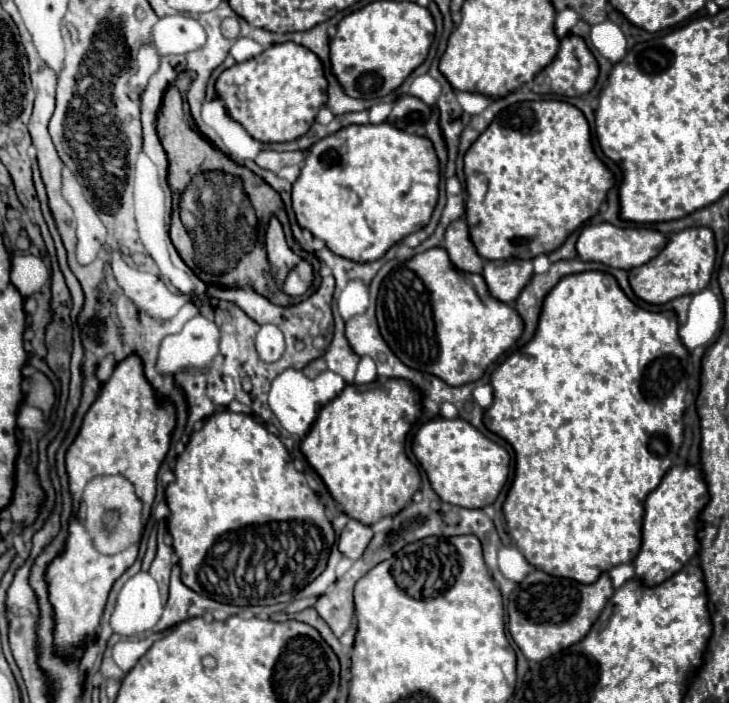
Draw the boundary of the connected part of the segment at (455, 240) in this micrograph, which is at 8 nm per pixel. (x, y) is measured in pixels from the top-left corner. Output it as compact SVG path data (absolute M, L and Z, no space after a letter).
M463 218L457 222L451 222L445 230L443 248L447 250L453 266L461 272L475 272L481 274L483 270L483 258L475 252L471 240L469 240L469 228Z

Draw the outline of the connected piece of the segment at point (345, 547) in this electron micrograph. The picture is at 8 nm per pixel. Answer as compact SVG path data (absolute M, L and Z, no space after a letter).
M349 520L349 524L343 528L339 536L339 552L349 560L357 560L361 558L371 538L373 538L373 530L369 526L363 526L357 520Z

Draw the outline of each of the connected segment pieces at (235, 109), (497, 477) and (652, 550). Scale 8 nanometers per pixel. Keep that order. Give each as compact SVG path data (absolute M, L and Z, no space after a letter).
M283 42L269 46L263 54L235 64L221 72L221 76L215 80L215 94L225 102L225 108L229 116L239 122L255 140L259 142L291 142L301 138L309 126L315 122L315 116L319 108L327 102L327 80L323 76L323 68L319 58L295 44L295 42Z
M433 418L421 424L411 440L411 452L427 472L431 488L439 498L455 506L483 508L493 504L509 476L507 450L461 418Z
M673 466L661 480L661 484L645 500L643 516L643 542L633 560L635 578L645 586L659 586L675 572L679 572L699 550L697 514L707 504L707 484L701 472L693 466Z

